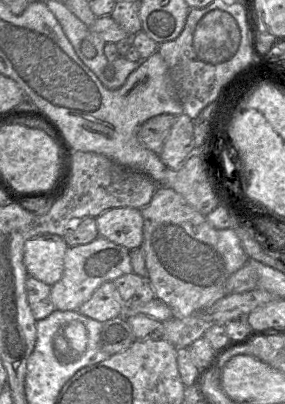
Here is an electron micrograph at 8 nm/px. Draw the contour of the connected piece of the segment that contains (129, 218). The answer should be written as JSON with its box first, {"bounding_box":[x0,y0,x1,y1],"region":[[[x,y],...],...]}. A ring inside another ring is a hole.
{"bounding_box":[96,208,143,250],"region":[[[113,208],[96,218],[99,236],[129,250],[139,248],[143,242],[143,217],[140,209]]]}

